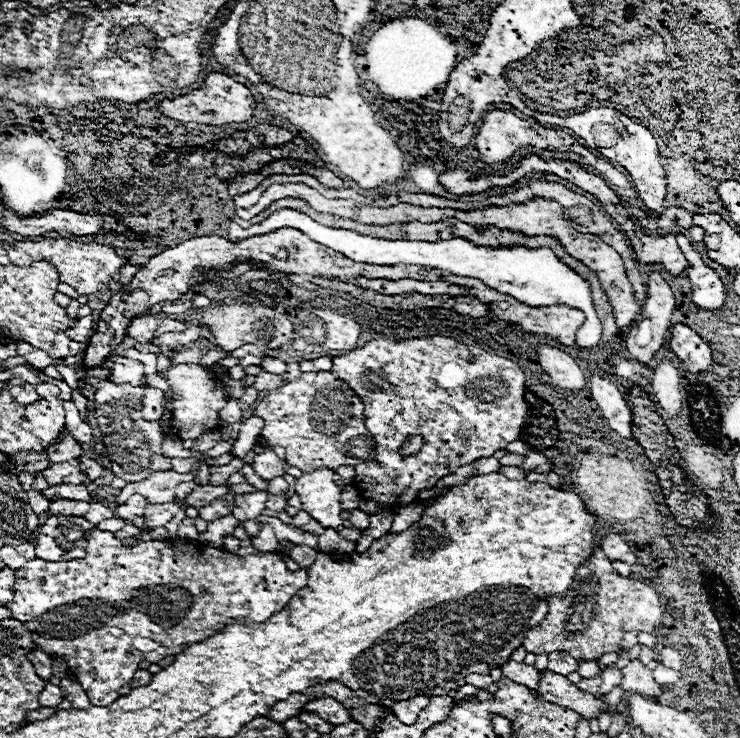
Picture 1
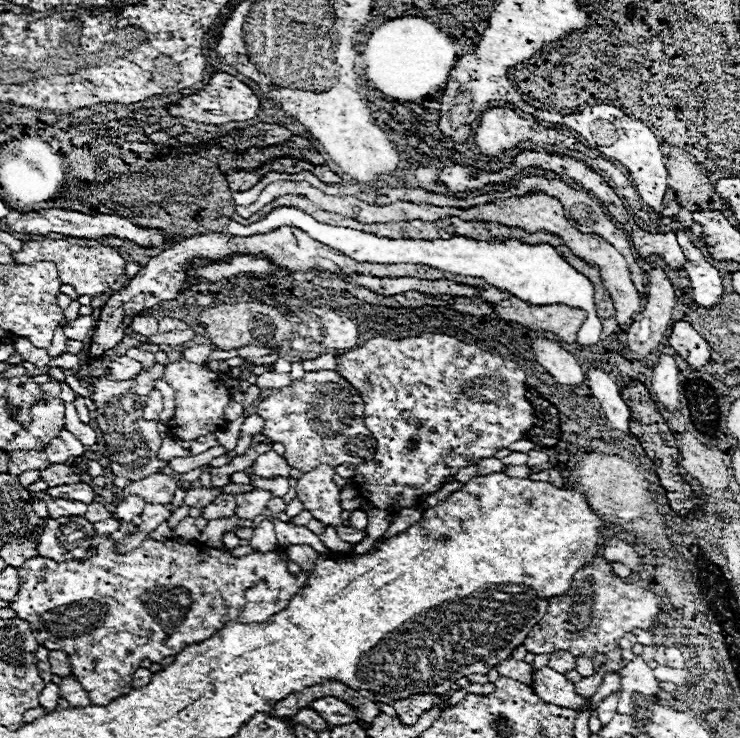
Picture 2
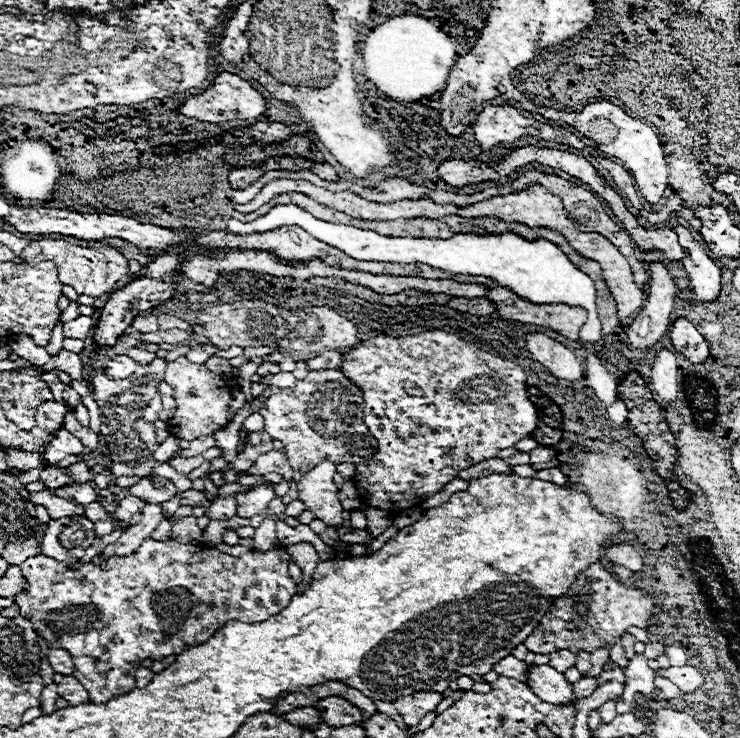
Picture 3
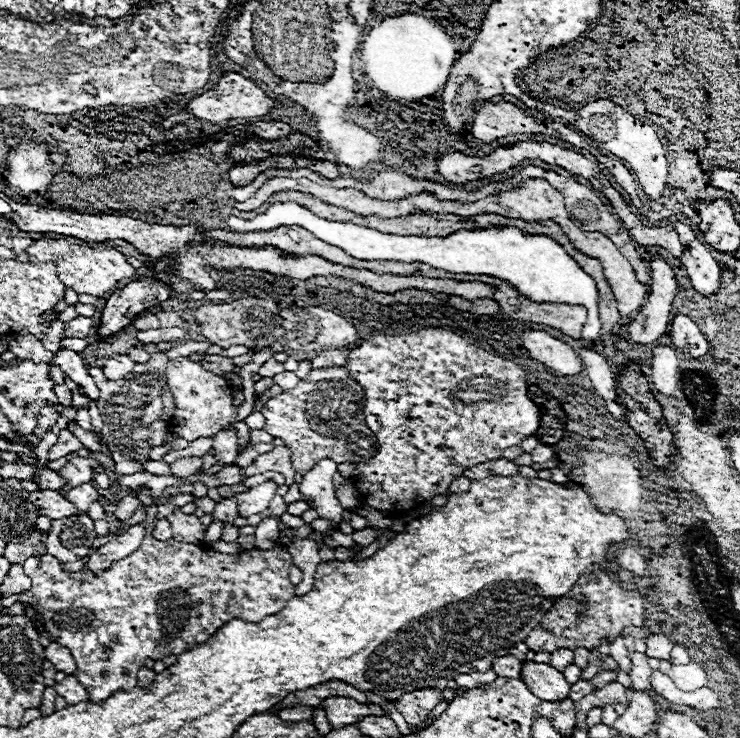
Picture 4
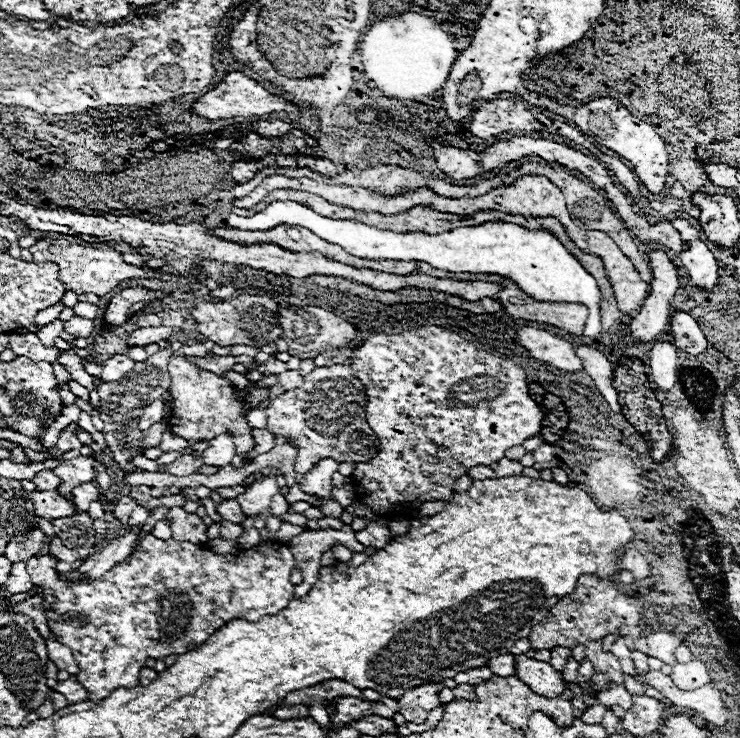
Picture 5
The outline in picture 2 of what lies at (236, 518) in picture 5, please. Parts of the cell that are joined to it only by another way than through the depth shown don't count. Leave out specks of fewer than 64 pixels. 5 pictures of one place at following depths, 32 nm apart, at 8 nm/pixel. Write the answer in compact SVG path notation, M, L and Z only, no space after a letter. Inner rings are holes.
M224 494L224 496L218 496L214 502L210 502L202 516L206 520L216 520L216 518L228 518L228 516L234 516L234 510L236 510L236 500L232 494Z

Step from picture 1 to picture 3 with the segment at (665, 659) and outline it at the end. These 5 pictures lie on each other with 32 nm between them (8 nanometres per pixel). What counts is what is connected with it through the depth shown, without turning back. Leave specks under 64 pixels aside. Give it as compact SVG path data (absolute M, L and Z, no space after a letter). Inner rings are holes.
M670 646L668 662L670 662L670 666L684 666L688 662L688 658L680 646Z

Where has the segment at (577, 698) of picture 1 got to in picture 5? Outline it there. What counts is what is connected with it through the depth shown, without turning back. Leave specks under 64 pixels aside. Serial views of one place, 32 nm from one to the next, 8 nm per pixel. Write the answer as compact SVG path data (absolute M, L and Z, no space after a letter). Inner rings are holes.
M526 654L514 656L516 660L516 676L524 680L536 694L540 696L560 696L564 692L562 674L556 672L548 662L540 662L528 658Z

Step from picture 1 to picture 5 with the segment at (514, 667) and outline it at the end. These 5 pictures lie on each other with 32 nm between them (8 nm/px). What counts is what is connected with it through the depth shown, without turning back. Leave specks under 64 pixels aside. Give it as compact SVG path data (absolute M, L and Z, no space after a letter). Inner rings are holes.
M500 654L500 656L494 656L494 658L488 658L488 664L486 664L496 676L516 676L516 670L514 670L514 656L512 654Z

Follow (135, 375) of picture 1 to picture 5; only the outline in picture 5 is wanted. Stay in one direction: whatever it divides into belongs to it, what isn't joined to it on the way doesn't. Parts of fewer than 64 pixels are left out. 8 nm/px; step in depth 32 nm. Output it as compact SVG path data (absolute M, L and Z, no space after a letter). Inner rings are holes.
M114 354L102 366L102 374L100 374L102 382L116 382L124 378L124 374L130 372L132 368L134 368L134 360L130 360L124 354Z

